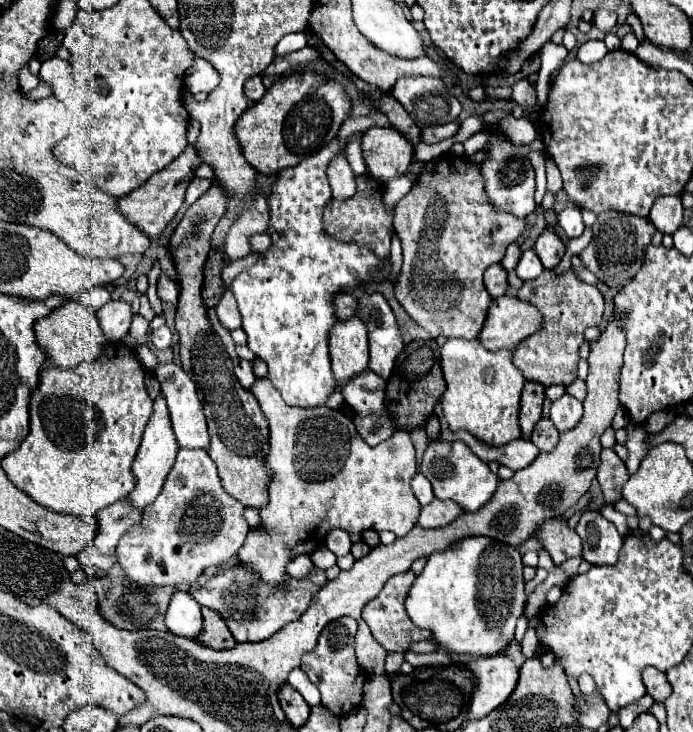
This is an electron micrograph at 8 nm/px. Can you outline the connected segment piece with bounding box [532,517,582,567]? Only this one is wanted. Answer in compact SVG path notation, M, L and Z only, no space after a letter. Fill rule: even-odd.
M564 517L542 521L542 525L538 525L532 537L538 539L538 543L550 553L556 567L560 567L566 559L582 553L578 533L572 527L568 527L568 521Z

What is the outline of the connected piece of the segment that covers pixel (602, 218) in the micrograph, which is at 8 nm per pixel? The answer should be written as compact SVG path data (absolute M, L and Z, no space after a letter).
M604 211L594 221L592 241L580 253L582 263L608 287L622 287L642 267L646 247L650 245L650 239L654 233L656 233L656 227L644 217L636 217L620 211Z

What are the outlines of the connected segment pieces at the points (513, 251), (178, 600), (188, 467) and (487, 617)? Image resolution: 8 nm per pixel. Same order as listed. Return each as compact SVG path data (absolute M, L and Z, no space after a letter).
M512 243L512 245L508 247L504 259L502 259L502 267L504 267L506 271L514 271L518 259L520 259L520 245L518 245L518 243Z
M176 589L170 597L168 611L164 615L164 623L174 635L194 639L194 637L198 637L198 633L202 629L200 605L186 591Z
M180 449L172 471L166 477L162 493L142 513L142 521L130 527L120 539L116 553L120 567L130 581L138 585L192 585L196 577L210 565L218 567L228 563L242 547L250 527L244 519L244 505L234 501L222 487L216 473L216 463L206 449Z
M466 537L428 557L424 571L416 577L406 599L406 611L420 629L430 629L440 649L454 653L472 653L490 657L502 653L514 639L514 627L524 611L524 577L522 559L516 547L490 537Z

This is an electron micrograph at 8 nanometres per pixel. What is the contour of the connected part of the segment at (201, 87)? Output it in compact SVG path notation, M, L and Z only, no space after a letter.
M194 57L192 65L186 71L186 87L188 87L188 91L192 95L196 95L200 91L210 93L218 83L220 83L218 71L206 59Z

